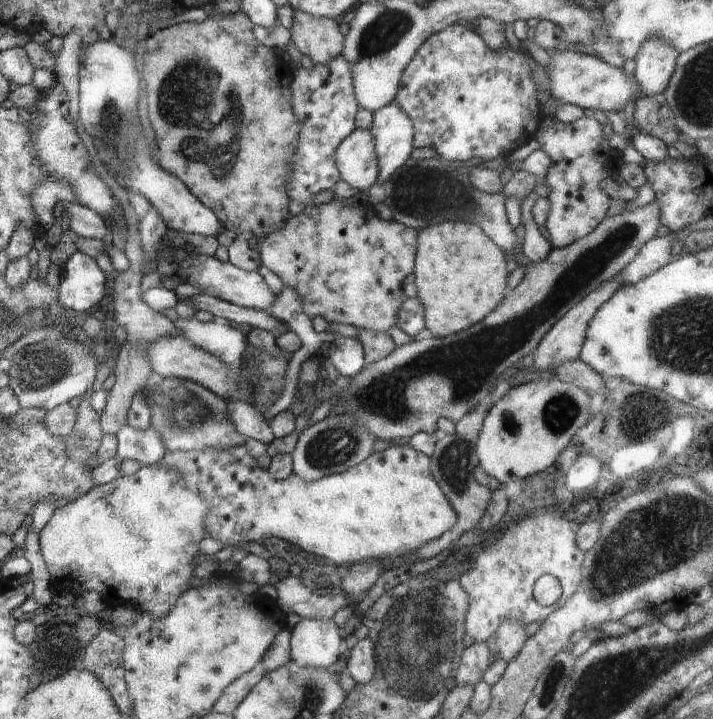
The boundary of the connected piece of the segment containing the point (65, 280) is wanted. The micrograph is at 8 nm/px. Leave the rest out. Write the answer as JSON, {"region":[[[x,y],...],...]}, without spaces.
{"region":[[[77,251],[61,269],[57,294],[65,308],[86,312],[104,298],[106,275],[93,258]]]}

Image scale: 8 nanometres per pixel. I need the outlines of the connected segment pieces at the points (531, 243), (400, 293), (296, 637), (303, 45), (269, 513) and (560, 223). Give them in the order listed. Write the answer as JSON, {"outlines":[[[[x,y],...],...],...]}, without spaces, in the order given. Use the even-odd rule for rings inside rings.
{"outlines":[[[[532,191],[523,200],[520,207],[520,221],[524,224],[525,237],[521,246],[521,252],[534,263],[539,263],[550,254],[550,242],[538,231],[538,225],[532,218],[532,208],[540,197]]],[[[336,195],[328,203],[321,205],[310,204],[298,215],[291,216],[290,220],[287,220],[282,228],[274,230],[274,232],[271,232],[259,242],[259,254],[262,264],[264,264],[268,270],[274,272],[286,287],[293,288],[299,294],[300,300],[302,301],[302,308],[311,319],[314,318],[314,316],[322,316],[328,323],[338,322],[338,324],[340,324],[340,322],[342,322],[342,324],[352,324],[360,329],[388,333],[388,330],[390,330],[392,326],[397,325],[398,311],[407,298],[405,292],[402,290],[403,281],[408,275],[412,274],[415,269],[417,236],[419,231],[404,226],[394,219],[386,221],[378,216],[370,216],[370,205],[370,202],[362,204],[356,200],[346,200],[346,198]]],[[[302,619],[291,631],[291,660],[312,669],[335,669],[342,644],[334,619]]],[[[296,9],[289,31],[291,42],[316,65],[329,63],[342,54],[345,37],[340,33],[339,24],[332,19]]],[[[236,445],[228,448],[202,447],[201,449],[189,451],[168,451],[157,464],[159,464],[160,467],[178,471],[179,474],[182,475],[184,484],[188,488],[198,491],[199,495],[207,502],[208,510],[205,514],[204,521],[206,537],[212,537],[220,541],[224,545],[224,548],[227,546],[236,546],[236,544],[243,545],[244,543],[256,542],[260,540],[260,538],[276,536],[282,538],[282,540],[291,542],[291,544],[300,546],[300,548],[312,552],[312,554],[316,554],[320,559],[325,558],[326,560],[330,560],[334,565],[351,565],[364,561],[384,562],[384,560],[388,560],[388,562],[393,562],[398,556],[404,556],[404,554],[410,555],[412,550],[420,548],[424,542],[430,542],[430,540],[442,536],[457,519],[457,514],[454,512],[450,501],[432,476],[430,470],[430,457],[413,447],[392,445],[381,452],[372,453],[360,464],[344,472],[326,475],[315,481],[305,481],[293,472],[285,479],[277,479],[269,473],[268,469],[262,469],[256,462],[257,460],[252,458],[249,450],[244,445]]],[[[582,116],[576,122],[566,124],[556,121],[551,128],[544,128],[543,123],[534,136],[542,150],[548,153],[551,165],[547,176],[544,178],[546,184],[552,188],[552,194],[548,197],[551,204],[551,211],[546,219],[545,226],[550,233],[550,242],[554,248],[561,249],[571,245],[576,240],[589,235],[604,219],[606,212],[613,200],[601,189],[600,182],[607,176],[618,177],[614,174],[614,160],[620,159],[620,152],[610,146],[609,140],[603,137],[602,125],[595,117]]]]}

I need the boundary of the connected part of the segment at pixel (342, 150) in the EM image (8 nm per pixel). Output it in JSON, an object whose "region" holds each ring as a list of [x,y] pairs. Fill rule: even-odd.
{"region":[[[354,129],[339,144],[335,159],[341,179],[359,192],[367,191],[379,180],[379,160],[369,129]]]}

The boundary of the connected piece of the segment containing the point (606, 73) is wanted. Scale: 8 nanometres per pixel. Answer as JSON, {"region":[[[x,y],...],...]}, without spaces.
{"region":[[[571,50],[550,52],[550,55],[553,62],[546,71],[551,78],[551,91],[566,105],[578,105],[584,110],[603,110],[606,113],[623,112],[628,102],[633,102],[636,106],[638,99],[646,97],[634,74],[627,76],[623,68],[612,66],[598,57]]]}

